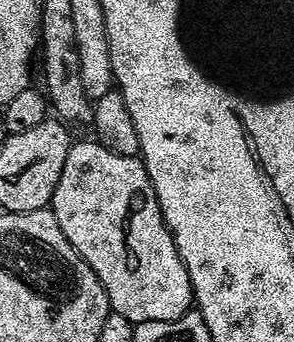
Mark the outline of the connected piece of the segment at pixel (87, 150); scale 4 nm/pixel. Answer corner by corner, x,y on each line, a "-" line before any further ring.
98,140
91,141
73,141
70,152
66,156
66,165
62,168
62,176
58,176
58,188
54,188
54,196
52,197
50,208
54,212
62,232
70,240
70,244
75,250
80,253
80,258
86,260
86,264
90,264
90,268
94,268
98,280
102,280
102,288
106,288
106,296
108,297
111,313
126,316
126,320
130,320
133,324
145,322
146,320
178,320
178,316
182,316
187,310
193,309
192,284
190,276
186,272
186,264
182,264
182,256
178,256
178,248
174,244
174,236
162,216
162,208
158,204
156,189
148,175
147,168
144,166
144,159
137,155
119,154
110,148
106,148

